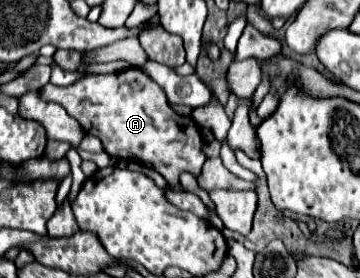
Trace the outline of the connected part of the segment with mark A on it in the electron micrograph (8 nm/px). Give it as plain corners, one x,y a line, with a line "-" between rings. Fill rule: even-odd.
126,69
112,75
84,77
70,87
56,87
48,83
42,89
42,97
60,103
70,117
74,117
82,129
98,137
108,155
132,161
150,161
158,173
166,177
176,191
182,191
178,181
182,171
198,175
206,155
202,153
202,137
192,119
176,115
166,99
166,93
152,81
142,69
-
158,161
170,161
170,167
162,167

